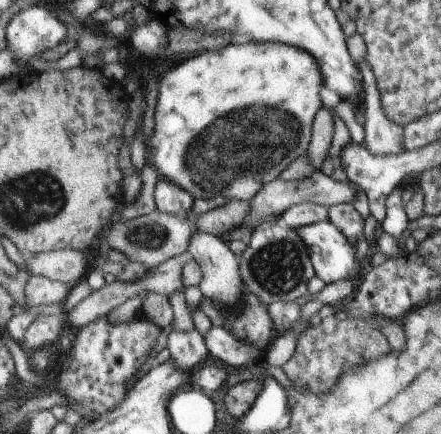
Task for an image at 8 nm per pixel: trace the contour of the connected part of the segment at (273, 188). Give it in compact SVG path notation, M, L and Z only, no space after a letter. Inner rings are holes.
M321 171L312 173L309 177L302 180L287 181L284 179L276 179L274 182L267 184L252 200L249 215L245 220L246 226L251 226L254 232L262 223L270 221L273 223L280 222L280 216L284 214L290 207L302 203L318 203L327 208L332 205L344 203L352 203L354 198L354 188L360 188L356 184L350 182L336 182L334 178L329 178Z

